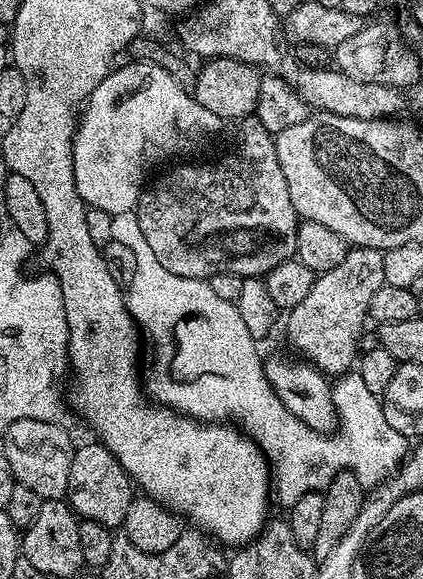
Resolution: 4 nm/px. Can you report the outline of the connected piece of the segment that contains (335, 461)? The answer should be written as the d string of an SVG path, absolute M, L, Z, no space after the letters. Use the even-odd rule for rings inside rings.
M136 212L114 213L113 218L111 219L111 235L113 236L114 241L118 241L119 243L123 243L123 244L126 245L126 247L131 247L131 251L135 251L134 278L131 279L131 283L129 284L128 288L125 290L125 298L126 298L126 305L128 307L128 311L129 311L130 315L132 315L133 320L136 321L138 326L140 326L140 328L143 330L144 336L147 338L148 344L149 344L149 341L150 341L151 344L153 344L153 366L151 366L150 369L149 369L149 381L148 381L148 377L147 377L147 393L148 393L148 396L150 398L152 398L152 400L154 402L156 402L156 404L166 406L166 407L172 409L172 410L174 410L178 413L184 413L185 416L193 417L197 421L204 421L206 423L225 423L225 422L229 422L229 423L236 423L238 426L240 426L240 428L242 430L244 430L244 432L246 434L248 434L248 436L252 437L253 440L256 441L257 445L264 452L265 457L268 458L268 460L269 460L269 464L271 466L272 480L275 482L276 488L277 488L277 485L278 485L279 488L281 488L281 490L279 490L278 493L277 493L277 490L276 490L276 493L275 493L276 504L277 504L277 501L278 501L278 503L281 504L282 507L288 507L288 506L294 505L295 503L299 503L299 499L303 499L303 495L307 495L308 493L316 493L318 491L325 490L326 487L328 487L328 485L331 483L331 481L333 479L335 479L337 476L339 476L339 474L344 473L346 471L352 471L352 473L354 473L355 476L357 476L357 478L360 479L361 482L363 482L366 486L369 486L369 487L376 487L376 486L380 485L381 482L388 481L390 476L397 472L401 462L404 461L406 456L407 456L407 438L404 437L403 435L399 435L399 431L395 431L395 427L391 427L391 423L387 423L387 419L383 416L383 407L381 406L381 398L376 397L375 395L371 395L371 391L368 389L368 387L366 387L366 385L364 385L363 379L360 377L360 375L358 375L355 371L349 371L349 372L346 372L344 375L338 376L338 377L341 377L341 378L338 379L338 381L334 380L332 382L333 402L335 403L335 407L337 408L337 423L338 423L338 426L339 426L339 428L336 430L336 432L334 432L332 435L330 435L330 434L327 434L327 433L320 433L319 431L317 431L315 429L312 429L311 427L307 427L306 425L303 424L303 422L301 422L301 420L299 420L298 417L296 417L295 415L291 415L291 411L287 411L287 407L283 407L283 403L275 395L275 391L271 387L271 383L265 377L265 361L263 360L263 357L260 357L260 355L257 354L257 347L259 347L259 341L255 338L252 338L250 331L247 331L247 326L246 326L245 323L243 323L243 318L242 318L241 314L239 313L239 311L237 310L236 305L232 305L231 303L227 303L227 299L217 298L217 296L215 295L215 291L211 291L211 287L209 286L208 280L202 279L200 277L184 277L183 275L171 275L171 271L167 271L167 267L163 267L163 263L159 263L159 259L155 259L155 255L151 251L151 246L147 243L147 239L143 235L143 230L139 227L139 219L137 218ZM189 309L191 309L191 311L193 311L193 315L191 315L191 317L189 317L189 319L187 319L187 321L185 321L185 325L183 325L183 327L179 327L179 339L181 339L181 349L179 349L179 355L181 355L181 357L179 357L179 359L177 359L177 361L175 361L175 363L169 363L169 361L171 361L171 359L173 359L173 321L175 321L175 319L179 319L179 317L175 317L175 315L181 315L181 313L183 313L183 311L185 311L185 313L187 313L187 311L189 311Z

